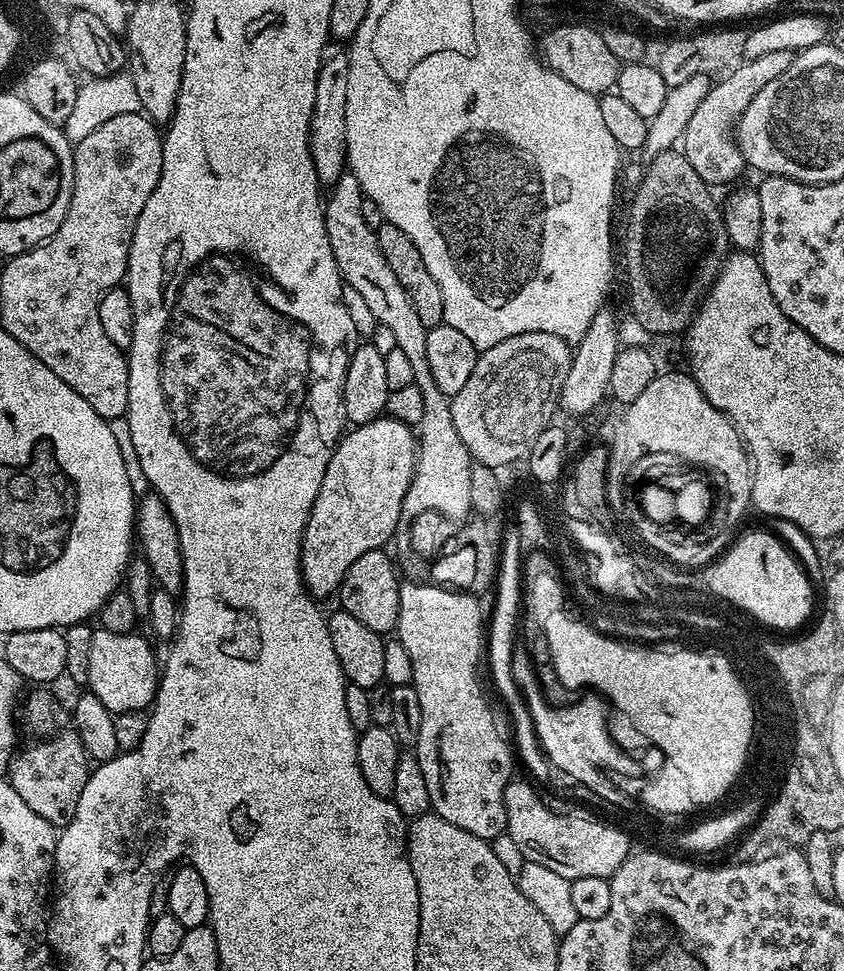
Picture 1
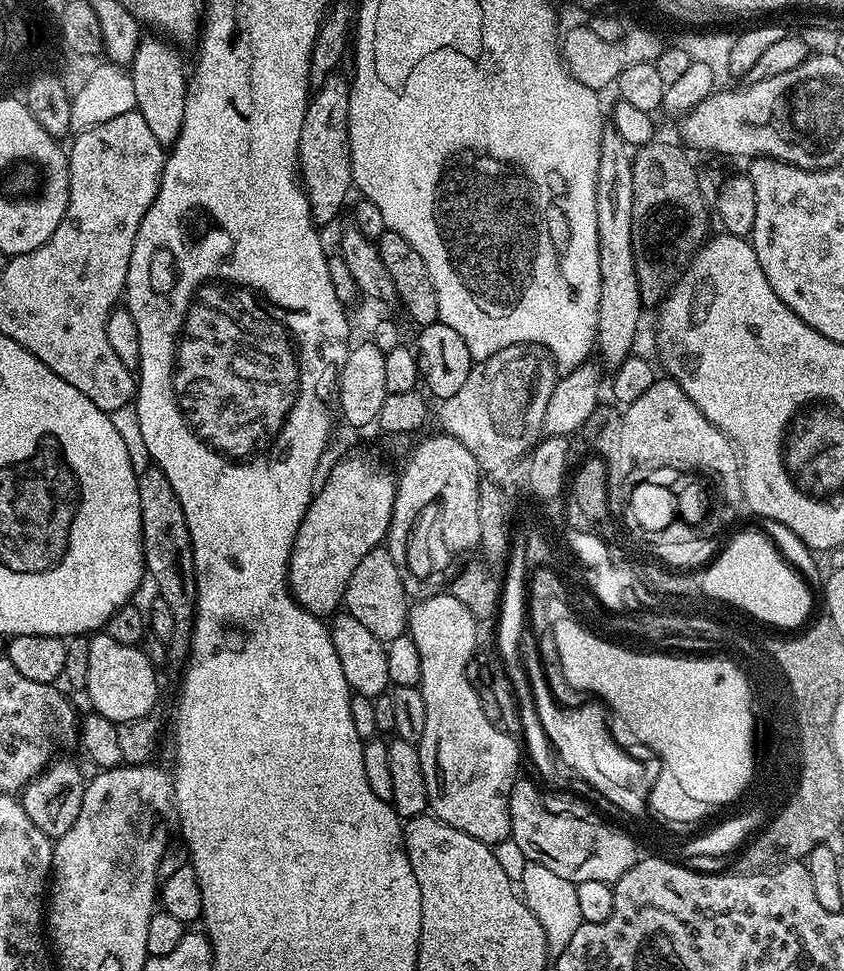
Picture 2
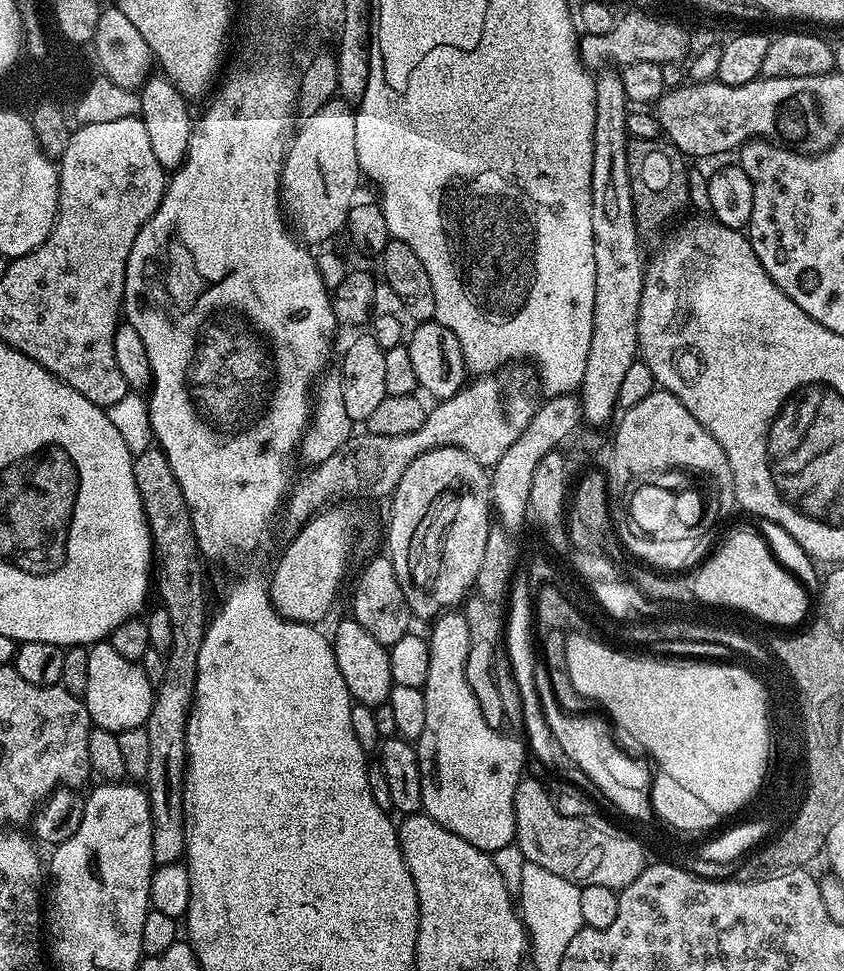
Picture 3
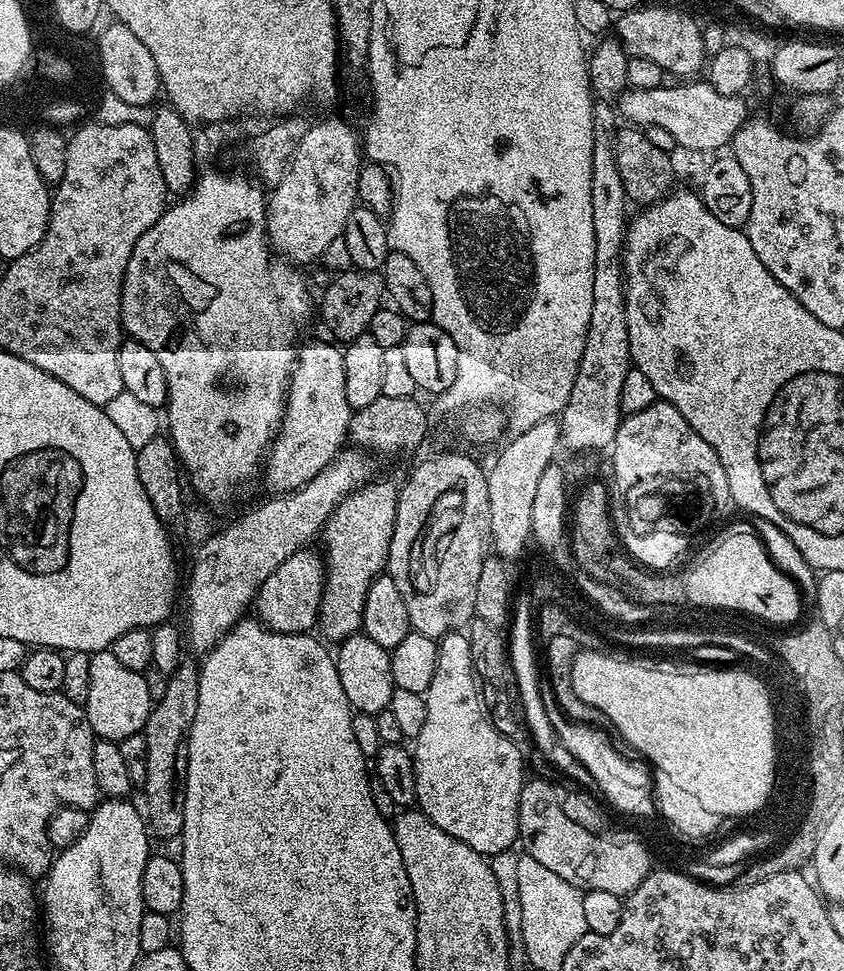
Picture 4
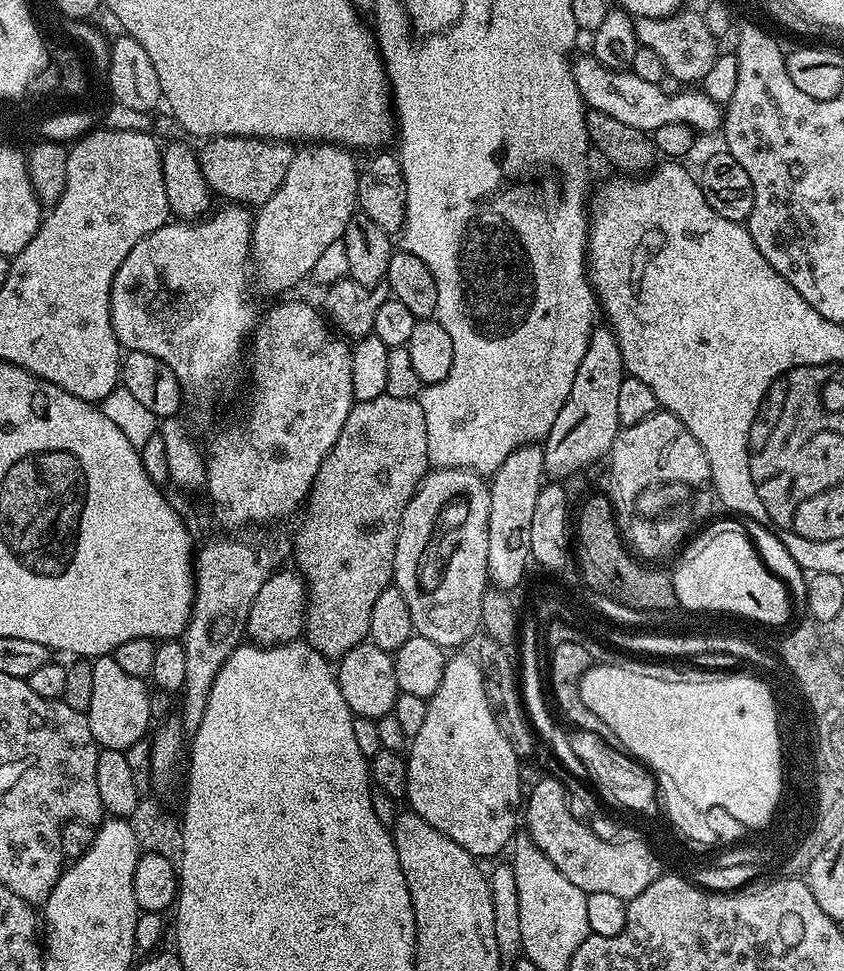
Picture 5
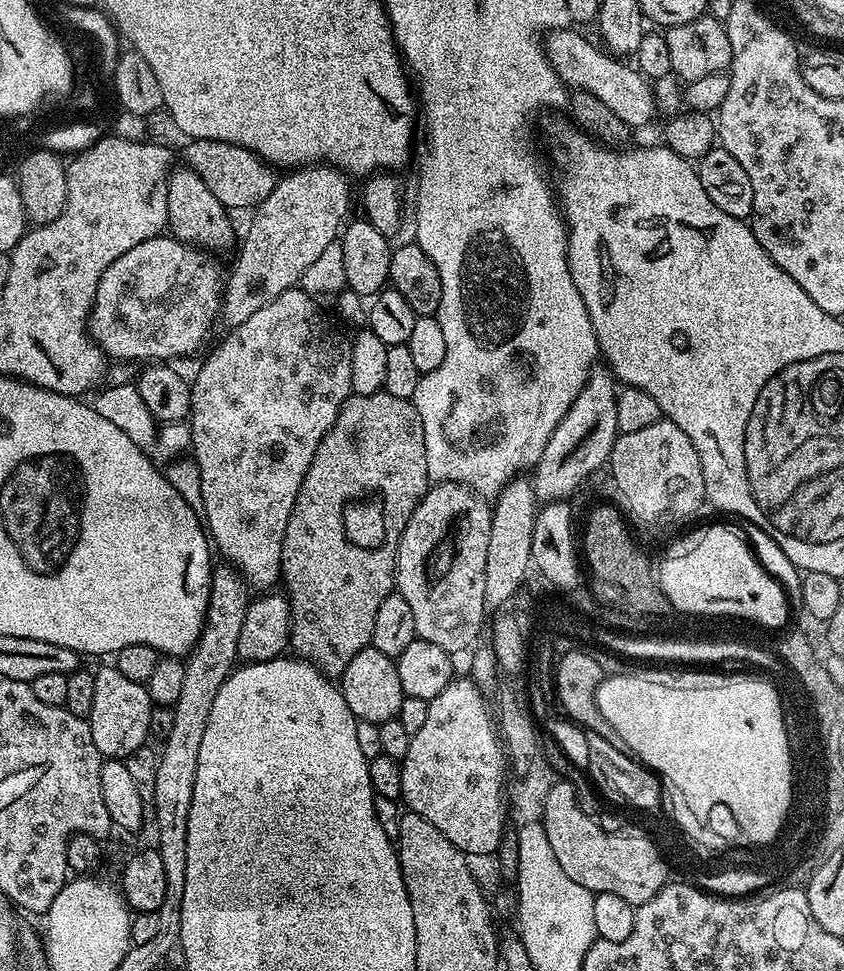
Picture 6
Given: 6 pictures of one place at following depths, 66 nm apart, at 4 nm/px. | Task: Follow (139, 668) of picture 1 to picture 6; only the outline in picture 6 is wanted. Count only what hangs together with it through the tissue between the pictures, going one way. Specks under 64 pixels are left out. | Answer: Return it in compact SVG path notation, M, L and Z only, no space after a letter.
M115 666L95 669L94 706L86 717L90 734L94 734L94 746L98 746L101 757L109 760L124 760L146 744L148 727L152 724L154 705L145 685L130 682L118 674Z

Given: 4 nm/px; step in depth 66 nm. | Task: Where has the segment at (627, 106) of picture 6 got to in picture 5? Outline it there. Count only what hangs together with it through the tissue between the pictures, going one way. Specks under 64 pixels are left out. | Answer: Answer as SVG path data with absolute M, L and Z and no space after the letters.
M585 54L585 56L577 55L572 60L572 77L578 86L578 94L584 99L585 105L591 111L601 112L610 118L614 118L618 122L623 122L625 126L634 126L634 130L642 130L651 134L654 130L658 130L658 126L667 126L669 122L682 122L686 126L690 126L697 133L712 132L721 127L722 124L722 108L710 98L706 98L706 94L702 90L696 92L688 92L692 90L680 90L684 92L667 92L667 87L655 84L654 82L646 82L642 78L638 78L638 74L634 74L631 70L615 72L613 68L602 66L602 62L598 62L595 56Z

